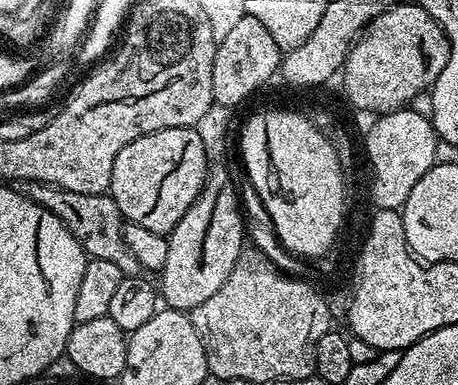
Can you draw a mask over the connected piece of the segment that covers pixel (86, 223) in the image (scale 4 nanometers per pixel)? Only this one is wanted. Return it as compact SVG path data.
M45 182L23 183L22 193L31 202L37 202L43 210L49 210L58 220L62 220L64 227L80 242L81 248L89 258L98 260L114 260L118 268L122 268L125 276L136 276L141 273L140 261L130 252L124 239L124 223L118 204L112 199L111 193L83 194L70 192Z

